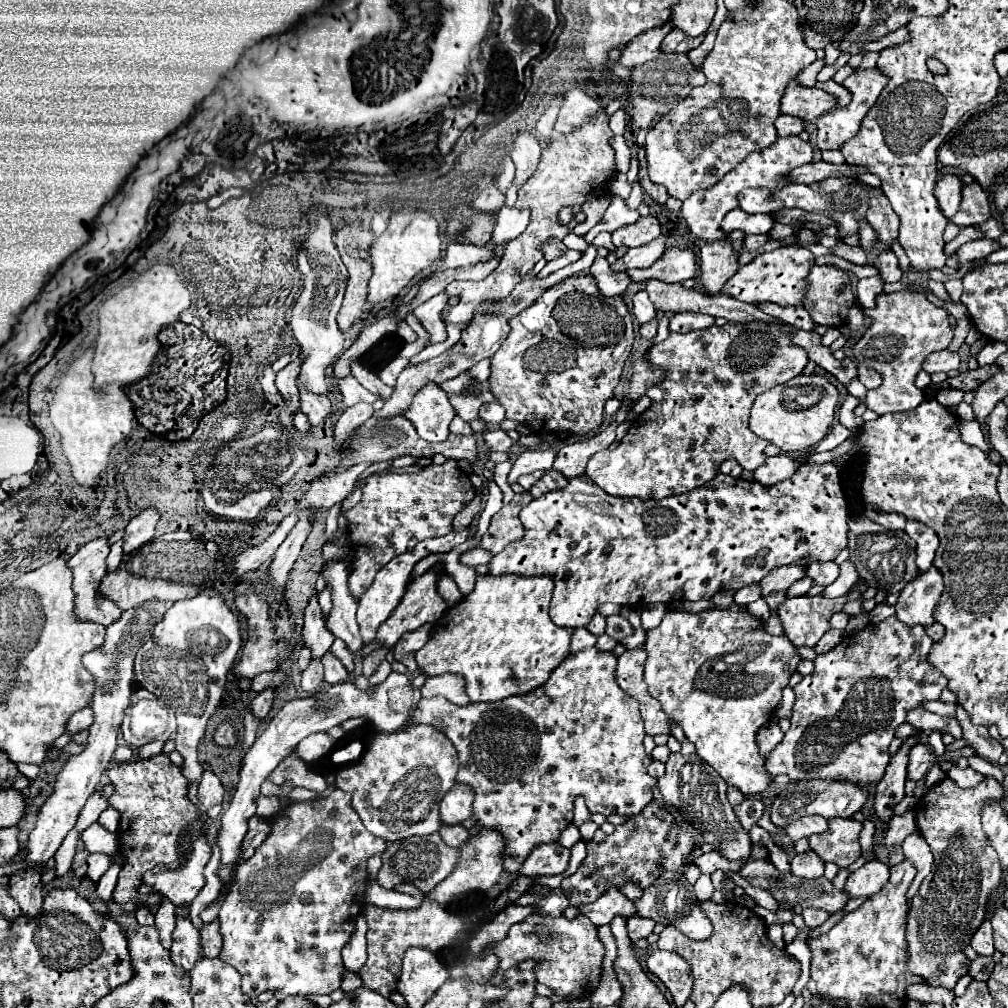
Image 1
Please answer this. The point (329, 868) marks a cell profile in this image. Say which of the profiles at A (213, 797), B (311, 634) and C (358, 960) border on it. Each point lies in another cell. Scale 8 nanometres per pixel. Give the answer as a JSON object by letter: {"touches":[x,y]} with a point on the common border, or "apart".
{"A":"apart","B":"apart","C":{"touches":[346,941]}}

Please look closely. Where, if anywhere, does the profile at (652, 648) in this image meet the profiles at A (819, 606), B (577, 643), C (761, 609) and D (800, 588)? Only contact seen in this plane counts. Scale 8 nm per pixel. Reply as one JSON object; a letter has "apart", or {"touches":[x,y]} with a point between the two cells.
{"A":{"touches":[790,640]},"B":"apart","C":{"touches":[754,615]},"D":"apart"}

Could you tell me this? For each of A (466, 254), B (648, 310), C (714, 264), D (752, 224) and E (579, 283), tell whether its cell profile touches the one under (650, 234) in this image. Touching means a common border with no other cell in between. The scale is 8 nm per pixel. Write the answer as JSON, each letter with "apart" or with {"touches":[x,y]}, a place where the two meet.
{"A":"apart","B":"apart","C":"apart","D":"apart","E":"apart"}

